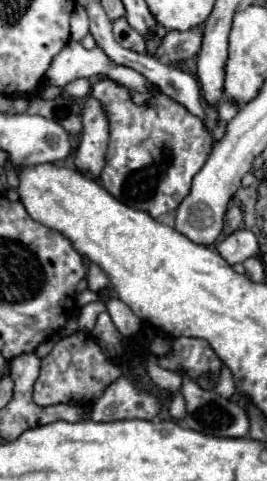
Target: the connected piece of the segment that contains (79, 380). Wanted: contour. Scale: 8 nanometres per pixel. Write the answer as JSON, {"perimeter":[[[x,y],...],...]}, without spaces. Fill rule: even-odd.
{"perimeter":[[[74,332],[56,342],[52,352],[42,360],[40,376],[34,384],[34,402],[40,406],[52,404],[92,404],[106,390],[110,382],[114,382],[122,372],[122,366],[110,362],[96,346],[96,340],[88,332]],[[110,374],[110,376],[108,376]]]}

